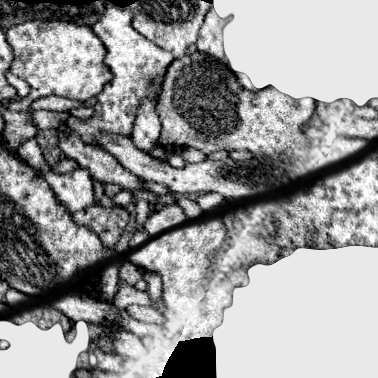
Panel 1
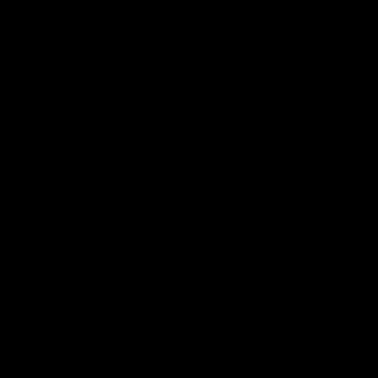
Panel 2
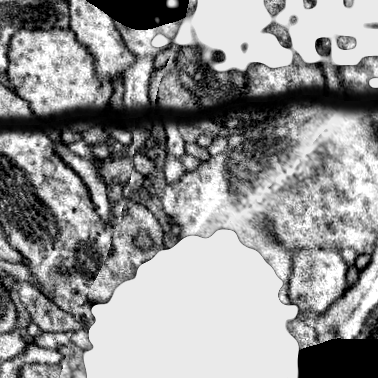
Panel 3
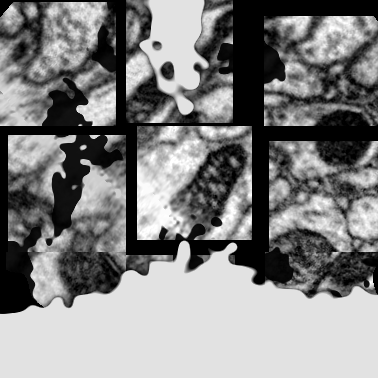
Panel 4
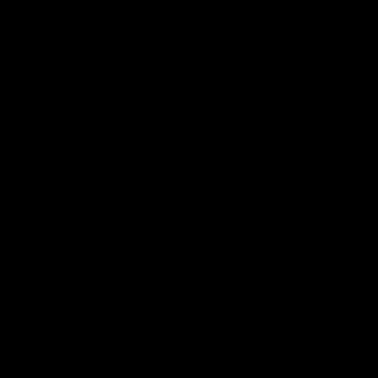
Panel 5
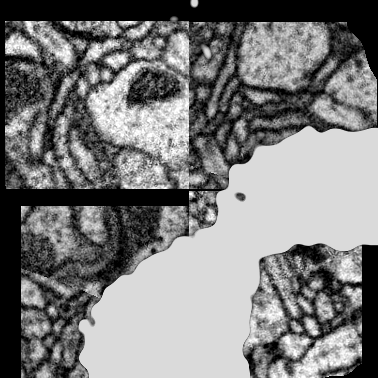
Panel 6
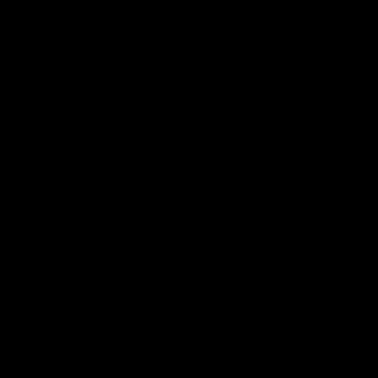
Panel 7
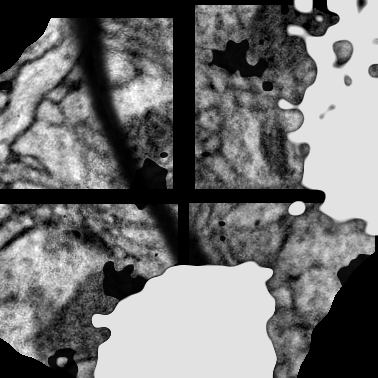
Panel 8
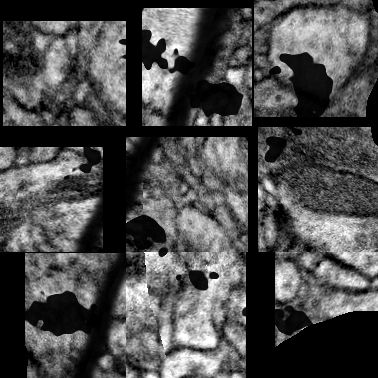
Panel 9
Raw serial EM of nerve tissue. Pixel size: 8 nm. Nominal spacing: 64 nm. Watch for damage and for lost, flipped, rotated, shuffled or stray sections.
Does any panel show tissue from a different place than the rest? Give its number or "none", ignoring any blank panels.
4

